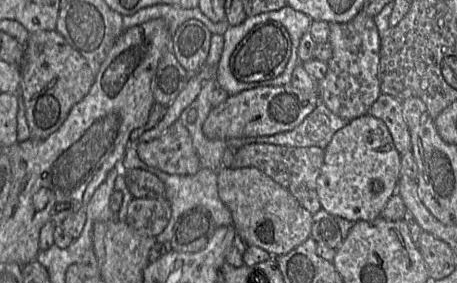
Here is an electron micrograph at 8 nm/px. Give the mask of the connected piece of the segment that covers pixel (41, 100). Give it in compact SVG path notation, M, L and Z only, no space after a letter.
M56 30L30 33L24 45L19 66L22 95L31 137L47 139L67 119L72 107L90 91L97 73L93 73L86 59Z

